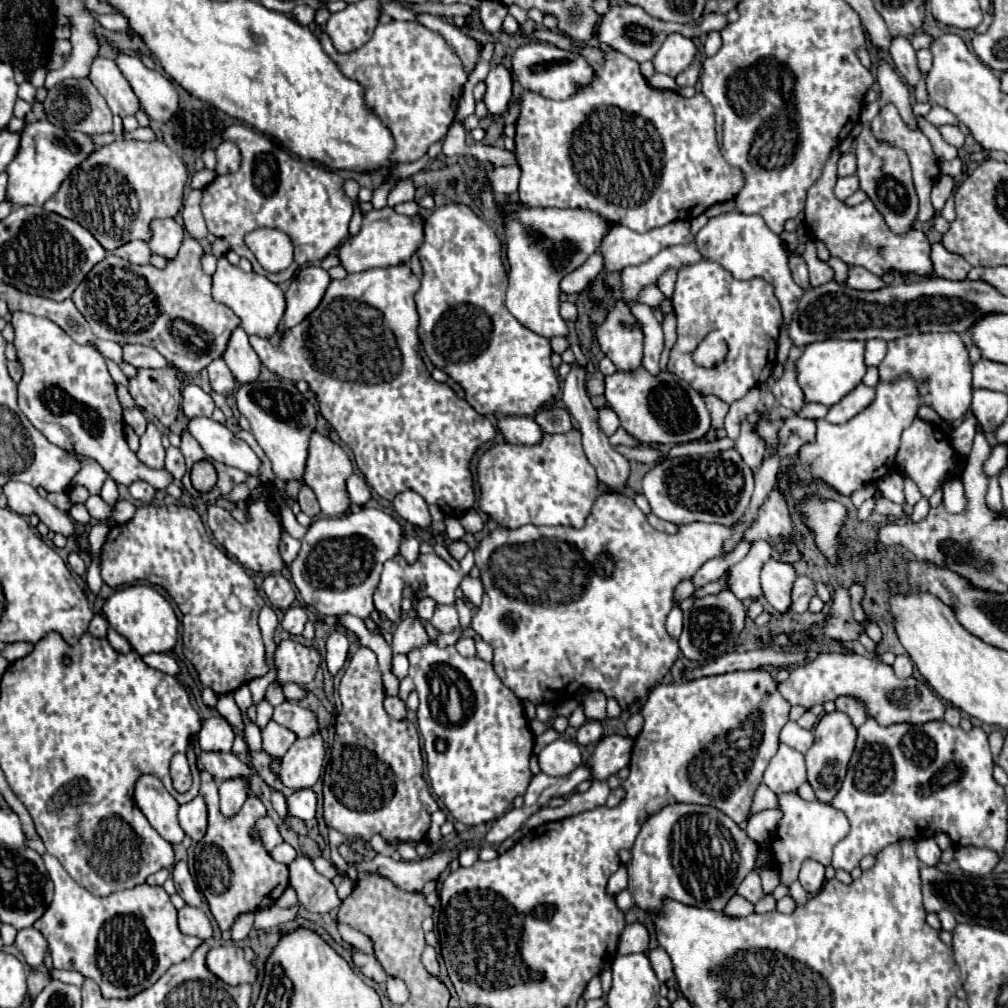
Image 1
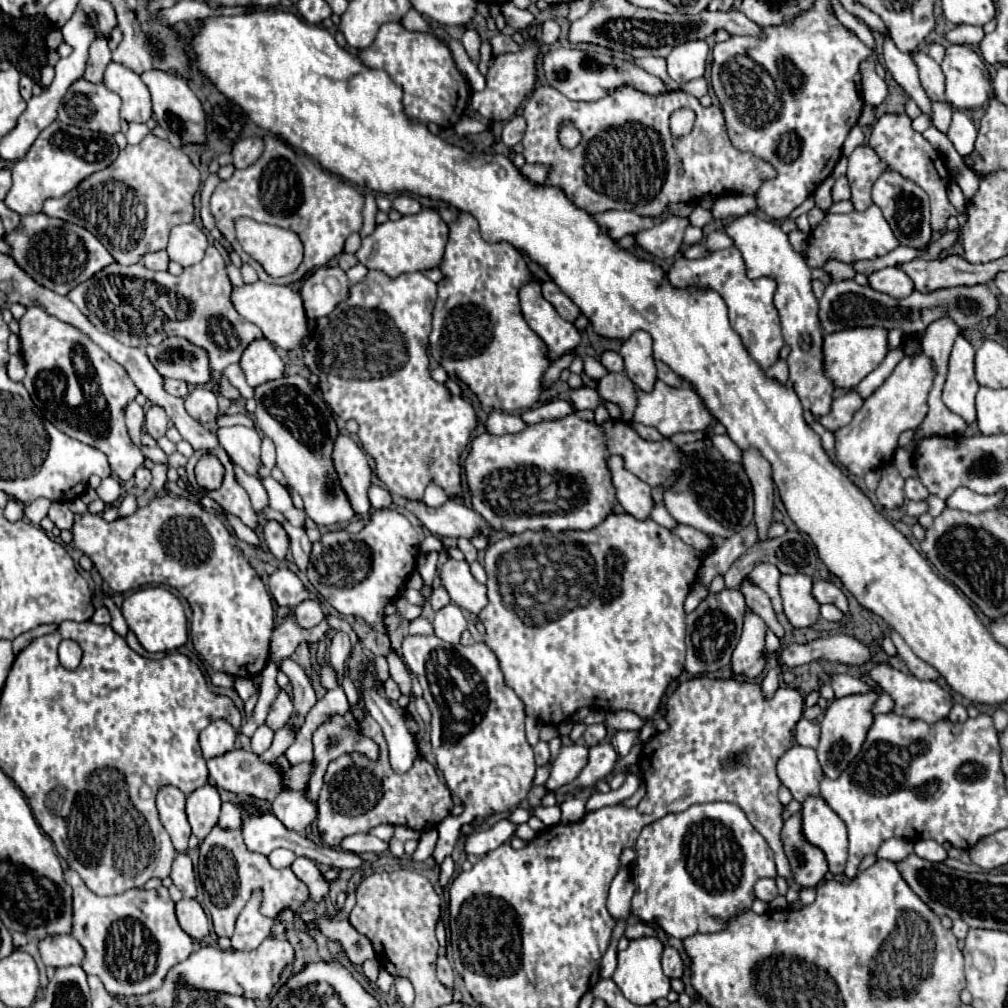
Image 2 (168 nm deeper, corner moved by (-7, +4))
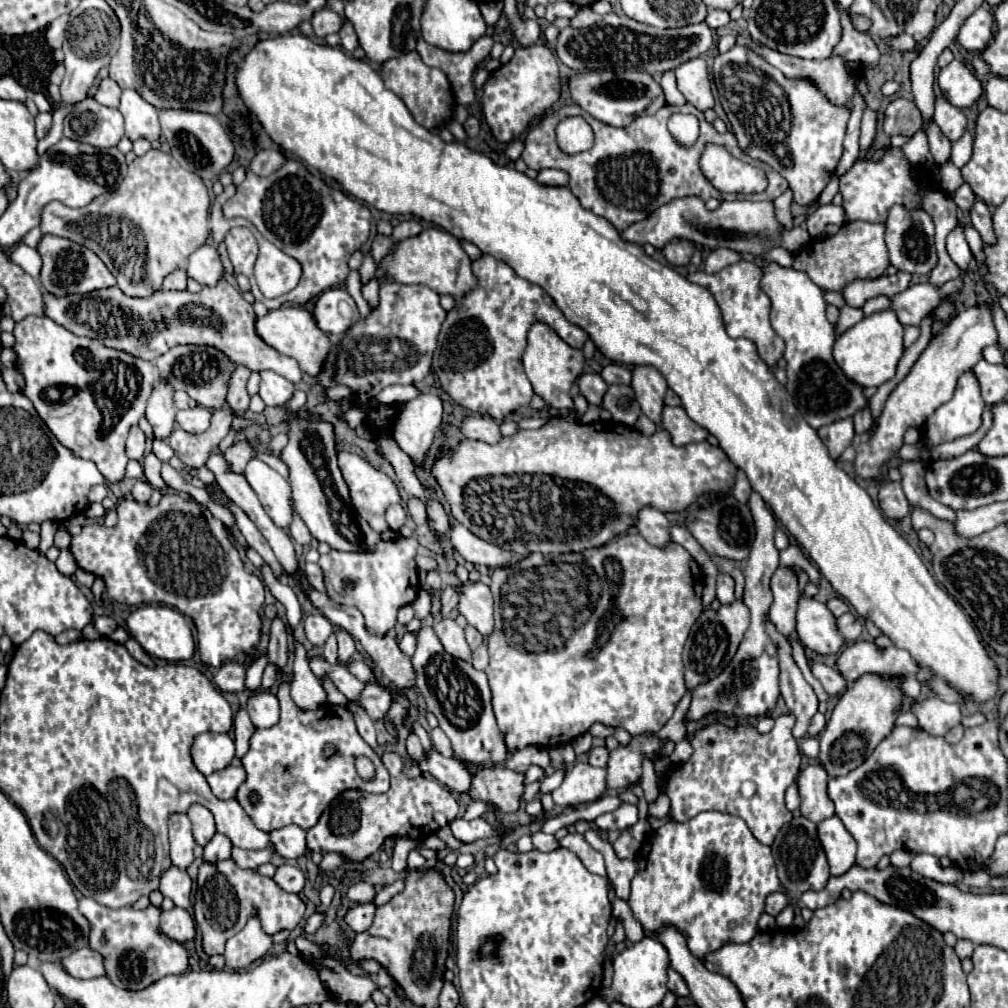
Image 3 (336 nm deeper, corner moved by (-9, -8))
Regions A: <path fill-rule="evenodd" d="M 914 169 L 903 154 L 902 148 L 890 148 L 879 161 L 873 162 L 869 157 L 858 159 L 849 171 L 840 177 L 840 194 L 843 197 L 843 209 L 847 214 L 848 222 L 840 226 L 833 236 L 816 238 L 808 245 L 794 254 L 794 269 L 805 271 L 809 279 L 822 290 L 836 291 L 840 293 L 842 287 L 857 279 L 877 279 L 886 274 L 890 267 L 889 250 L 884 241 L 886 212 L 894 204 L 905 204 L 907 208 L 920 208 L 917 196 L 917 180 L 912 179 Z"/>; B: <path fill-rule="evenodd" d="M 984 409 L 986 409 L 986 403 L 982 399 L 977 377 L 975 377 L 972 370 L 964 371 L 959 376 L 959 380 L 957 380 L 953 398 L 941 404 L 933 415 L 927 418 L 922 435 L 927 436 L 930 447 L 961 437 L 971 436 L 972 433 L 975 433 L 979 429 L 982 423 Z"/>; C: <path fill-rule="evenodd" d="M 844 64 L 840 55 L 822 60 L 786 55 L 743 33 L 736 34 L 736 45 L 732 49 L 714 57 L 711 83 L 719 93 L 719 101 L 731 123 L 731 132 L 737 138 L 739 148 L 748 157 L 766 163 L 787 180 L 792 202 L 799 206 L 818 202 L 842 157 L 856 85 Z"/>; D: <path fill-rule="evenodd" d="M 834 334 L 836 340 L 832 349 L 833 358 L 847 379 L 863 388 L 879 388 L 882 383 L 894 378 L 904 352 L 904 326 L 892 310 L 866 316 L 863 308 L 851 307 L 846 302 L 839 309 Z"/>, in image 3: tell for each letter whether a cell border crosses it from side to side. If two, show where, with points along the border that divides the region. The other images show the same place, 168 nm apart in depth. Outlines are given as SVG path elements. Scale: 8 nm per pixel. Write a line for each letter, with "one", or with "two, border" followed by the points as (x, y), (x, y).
A: two, border (848, 222), (860, 219), (883, 223)
B: one
C: two, border (736, 44), (759, 54), (786, 76), (805, 76), (831, 101), (849, 108)
D: two, border (866, 316), (853, 324), (843, 334), (836, 336)

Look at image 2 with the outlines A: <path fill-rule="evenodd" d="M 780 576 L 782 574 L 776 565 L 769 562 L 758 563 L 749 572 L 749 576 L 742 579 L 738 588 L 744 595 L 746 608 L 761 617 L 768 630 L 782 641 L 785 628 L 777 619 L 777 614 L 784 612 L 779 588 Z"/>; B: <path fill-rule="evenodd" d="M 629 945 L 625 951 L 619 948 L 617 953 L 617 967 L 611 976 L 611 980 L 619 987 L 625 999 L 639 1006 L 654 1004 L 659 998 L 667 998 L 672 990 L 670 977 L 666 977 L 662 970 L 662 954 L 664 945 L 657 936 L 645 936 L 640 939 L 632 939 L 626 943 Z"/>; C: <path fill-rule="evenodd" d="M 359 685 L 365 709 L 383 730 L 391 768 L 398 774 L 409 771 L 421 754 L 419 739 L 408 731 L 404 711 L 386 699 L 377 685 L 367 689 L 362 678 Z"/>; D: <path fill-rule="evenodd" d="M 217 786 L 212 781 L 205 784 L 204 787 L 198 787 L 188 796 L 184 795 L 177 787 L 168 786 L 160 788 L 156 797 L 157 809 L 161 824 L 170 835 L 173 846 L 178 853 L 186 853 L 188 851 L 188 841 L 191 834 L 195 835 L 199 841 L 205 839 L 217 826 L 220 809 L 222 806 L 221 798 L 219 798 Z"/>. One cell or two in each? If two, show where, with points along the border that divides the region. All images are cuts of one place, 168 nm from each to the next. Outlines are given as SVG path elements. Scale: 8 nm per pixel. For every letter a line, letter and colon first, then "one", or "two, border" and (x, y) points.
A: two, border (748, 577), (766, 594), (776, 614)
B: one
C: one
D: two, border (186, 796), (185, 813), (192, 832)

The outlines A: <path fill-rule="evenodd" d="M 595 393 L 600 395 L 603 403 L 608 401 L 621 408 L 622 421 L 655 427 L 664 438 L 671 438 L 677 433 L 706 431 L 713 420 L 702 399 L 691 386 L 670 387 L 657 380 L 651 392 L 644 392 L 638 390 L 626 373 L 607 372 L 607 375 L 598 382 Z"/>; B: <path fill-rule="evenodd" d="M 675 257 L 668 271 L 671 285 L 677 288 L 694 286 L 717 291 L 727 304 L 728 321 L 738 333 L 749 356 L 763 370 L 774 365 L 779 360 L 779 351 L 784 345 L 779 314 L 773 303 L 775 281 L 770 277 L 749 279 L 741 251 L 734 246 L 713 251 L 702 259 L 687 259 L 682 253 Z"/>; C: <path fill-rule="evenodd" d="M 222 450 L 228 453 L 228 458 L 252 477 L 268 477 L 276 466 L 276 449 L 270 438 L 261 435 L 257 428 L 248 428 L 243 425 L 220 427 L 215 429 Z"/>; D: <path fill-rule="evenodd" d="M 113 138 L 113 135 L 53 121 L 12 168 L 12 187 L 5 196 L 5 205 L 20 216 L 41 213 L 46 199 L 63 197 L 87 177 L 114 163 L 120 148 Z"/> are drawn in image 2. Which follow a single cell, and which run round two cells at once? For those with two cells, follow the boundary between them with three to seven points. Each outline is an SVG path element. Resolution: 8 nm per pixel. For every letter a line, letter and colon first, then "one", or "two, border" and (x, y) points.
A: two, border (638, 390), (637, 402), (631, 418), (632, 421)
B: one
C: two, border (262, 435), (259, 455), (261, 461), (261, 466), (258, 470), (259, 476)
D: one

